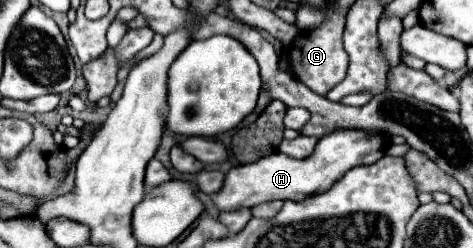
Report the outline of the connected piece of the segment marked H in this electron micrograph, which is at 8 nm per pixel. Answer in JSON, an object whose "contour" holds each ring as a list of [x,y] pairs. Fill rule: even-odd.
{"contour":[[[330,132],[320,138],[312,156],[296,160],[284,156],[282,152],[274,152],[272,156],[260,158],[250,164],[232,166],[224,178],[224,184],[216,196],[212,194],[212,202],[220,212],[232,212],[240,208],[254,208],[262,202],[272,200],[304,200],[312,194],[326,192],[340,176],[344,176],[350,168],[360,164],[372,164],[384,156],[386,138],[372,136],[372,132]]]}

